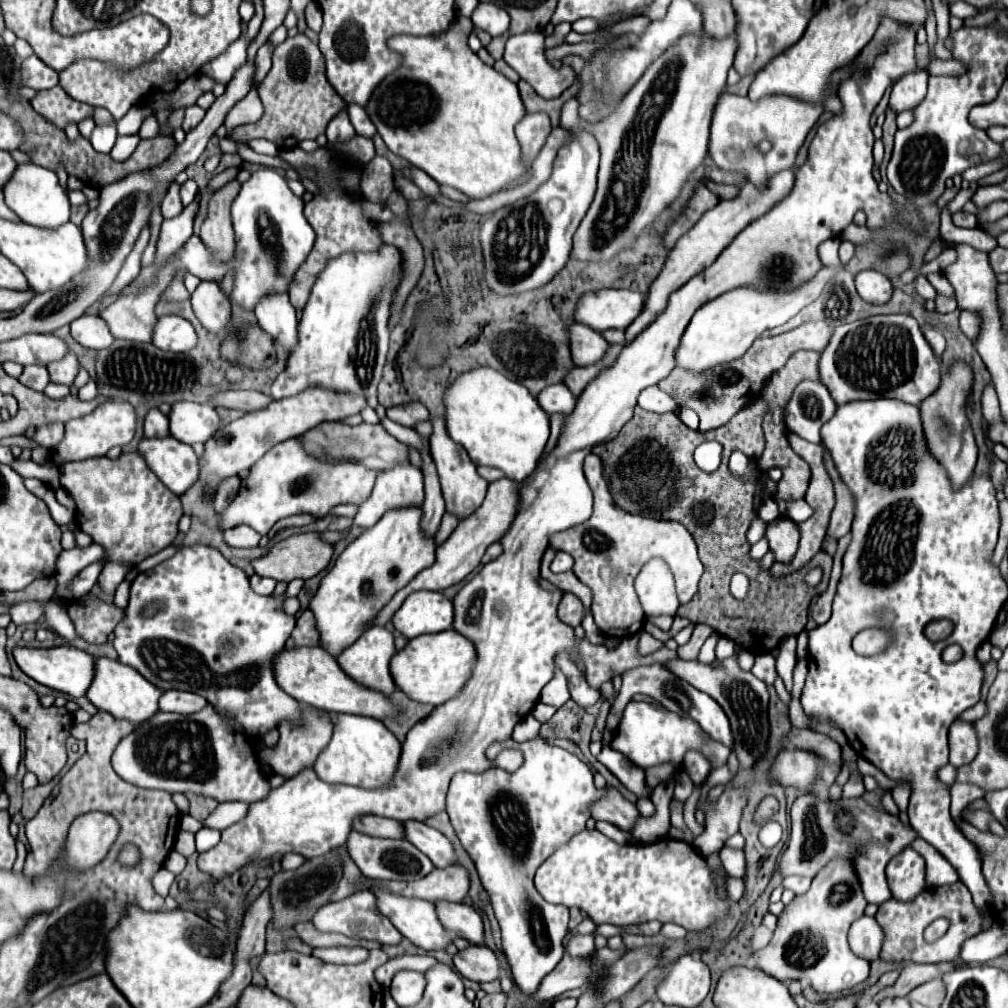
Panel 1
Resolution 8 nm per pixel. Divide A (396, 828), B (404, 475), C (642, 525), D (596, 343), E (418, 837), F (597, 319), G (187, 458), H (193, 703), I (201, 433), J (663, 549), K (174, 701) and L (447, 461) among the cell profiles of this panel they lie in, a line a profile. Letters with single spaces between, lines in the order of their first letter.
A
B
C J
D
E
F
G
H K
I
L

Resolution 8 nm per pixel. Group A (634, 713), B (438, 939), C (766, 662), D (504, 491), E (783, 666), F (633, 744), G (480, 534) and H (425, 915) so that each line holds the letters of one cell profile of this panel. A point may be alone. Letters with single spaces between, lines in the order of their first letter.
A F
B H
C
D G
E

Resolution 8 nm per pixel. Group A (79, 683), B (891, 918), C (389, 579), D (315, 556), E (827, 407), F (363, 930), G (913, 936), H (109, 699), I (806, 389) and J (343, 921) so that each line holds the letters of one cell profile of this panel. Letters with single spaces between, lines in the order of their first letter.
A
B G
C
D
E I
F J
H

